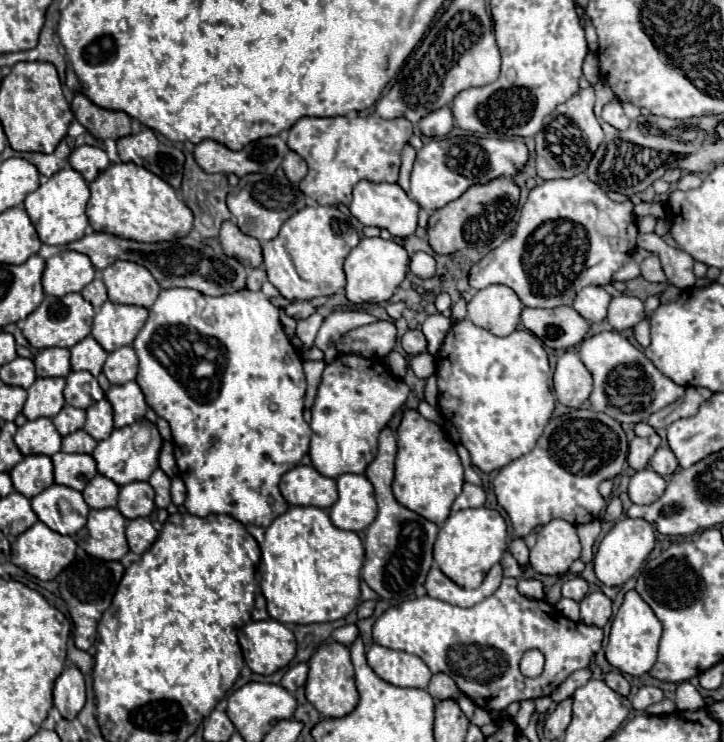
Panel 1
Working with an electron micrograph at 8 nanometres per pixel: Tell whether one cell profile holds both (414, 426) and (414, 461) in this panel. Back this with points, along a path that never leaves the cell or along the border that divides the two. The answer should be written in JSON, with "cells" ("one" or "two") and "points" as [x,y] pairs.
{"cells":"one","points":[[412,444]]}

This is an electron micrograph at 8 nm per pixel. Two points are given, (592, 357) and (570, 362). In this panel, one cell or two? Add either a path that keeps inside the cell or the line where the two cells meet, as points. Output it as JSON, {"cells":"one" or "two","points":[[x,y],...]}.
{"cells":"two","points":[[577,349],[584,366],[592,374],[593,390],[588,404]]}

